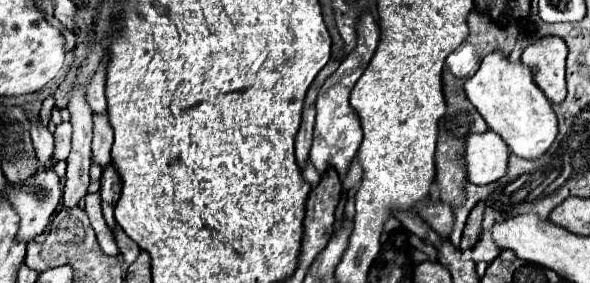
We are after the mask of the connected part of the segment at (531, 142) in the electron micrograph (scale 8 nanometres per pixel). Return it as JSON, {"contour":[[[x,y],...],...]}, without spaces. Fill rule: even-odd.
{"contour":[[[493,52],[493,54],[485,56],[479,70],[465,82],[465,94],[467,94],[469,102],[477,108],[477,112],[485,118],[489,128],[495,130],[503,140],[507,140],[507,146],[519,158],[537,160],[555,142],[555,138],[557,138],[557,116],[553,112],[553,106],[547,100],[547,96],[543,94],[543,90],[533,82],[531,70],[527,66],[523,66],[521,62],[511,64],[501,52]]]}

